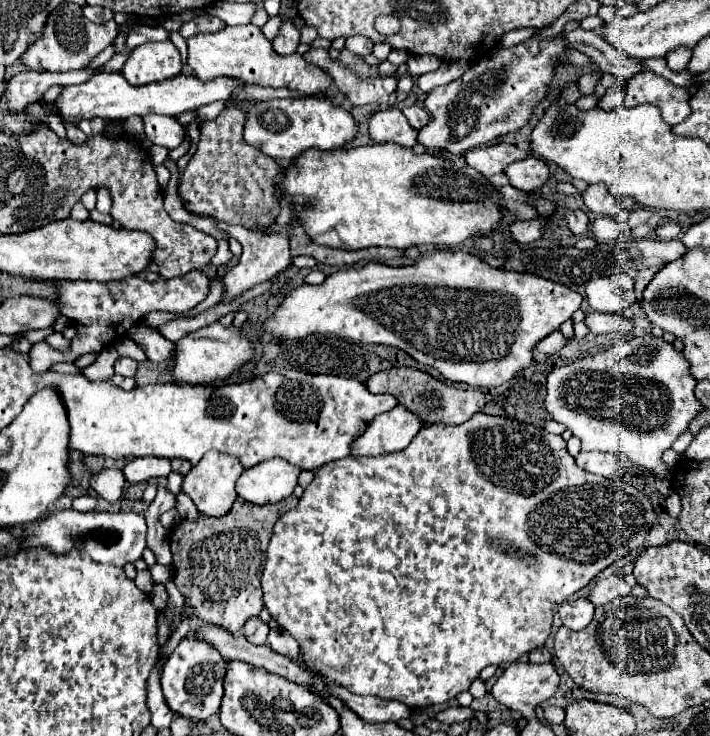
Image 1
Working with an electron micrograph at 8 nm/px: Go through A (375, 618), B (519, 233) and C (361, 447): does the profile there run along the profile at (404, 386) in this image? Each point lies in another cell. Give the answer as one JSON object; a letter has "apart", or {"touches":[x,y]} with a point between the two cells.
{"A":{"touches":[453,424]},"B":"apart","C":{"touches":[412,413]}}

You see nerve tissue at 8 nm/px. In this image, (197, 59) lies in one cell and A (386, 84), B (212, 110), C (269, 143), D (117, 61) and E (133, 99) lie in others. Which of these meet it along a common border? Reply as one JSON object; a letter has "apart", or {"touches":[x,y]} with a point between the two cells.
{"A":{"touches":[319,67]},"B":"apart","C":{"touches":[312,95]},"D":"apart","E":{"touches":[217,78]}}

